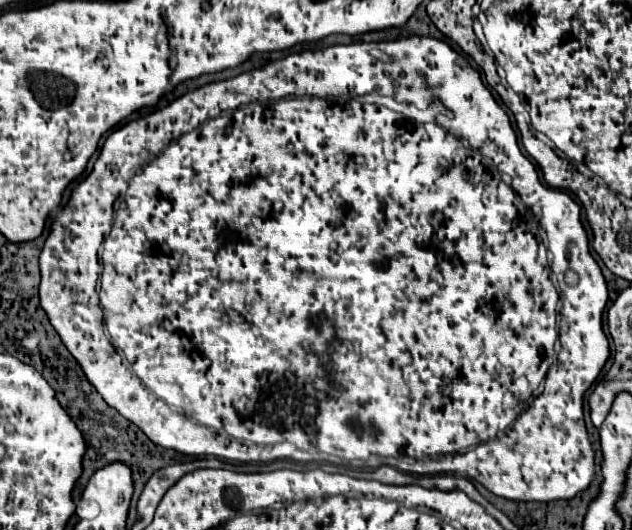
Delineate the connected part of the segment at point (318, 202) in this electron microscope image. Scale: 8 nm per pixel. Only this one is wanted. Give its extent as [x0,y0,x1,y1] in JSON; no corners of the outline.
[39,35,609,501]

